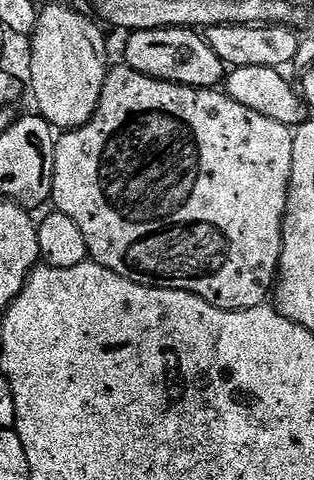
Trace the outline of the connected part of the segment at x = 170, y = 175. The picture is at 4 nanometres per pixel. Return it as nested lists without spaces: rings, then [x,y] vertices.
[[[115,66],[106,76],[104,93],[94,116],[83,127],[57,136],[54,144],[52,203],[57,211],[72,217],[72,221],[80,225],[89,258],[112,269],[112,273],[120,273],[120,277],[145,287],[163,287],[199,295],[216,309],[247,311],[263,306],[276,287],[278,262],[282,256],[282,225],[286,222],[286,202],[290,196],[290,178],[294,165],[294,136],[295,132],[291,128],[268,117],[260,117],[260,113],[252,109],[244,109],[244,105],[221,90],[165,83],[141,75],[131,67]]]

